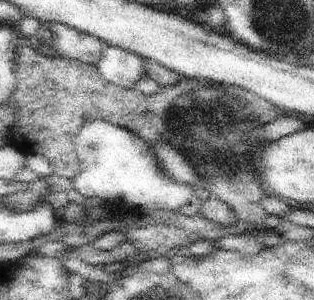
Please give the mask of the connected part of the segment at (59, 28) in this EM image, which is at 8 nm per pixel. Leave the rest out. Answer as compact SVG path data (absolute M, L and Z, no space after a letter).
M61 22L50 24L50 30L52 47L60 58L71 58L97 65L108 46L93 34L85 34Z

